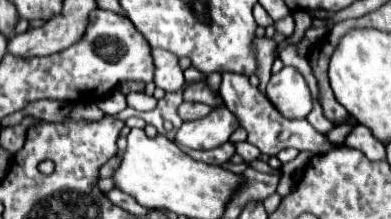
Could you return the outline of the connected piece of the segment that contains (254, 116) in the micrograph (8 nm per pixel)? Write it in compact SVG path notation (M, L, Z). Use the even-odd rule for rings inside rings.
M223 73L221 81L221 97L227 105L227 109L239 119L239 125L247 131L247 141L255 147L259 147L261 153L265 155L277 155L285 147L295 147L299 151L315 151L315 153L325 153L333 151L333 143L317 133L305 119L285 119L273 105L271 101L249 83L245 75L239 73Z

